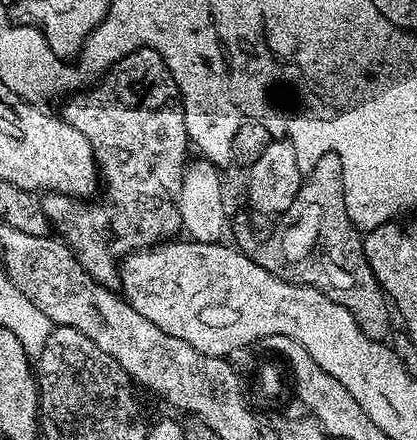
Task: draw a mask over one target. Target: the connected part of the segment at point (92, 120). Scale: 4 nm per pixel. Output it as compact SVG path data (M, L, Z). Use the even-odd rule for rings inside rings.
M141 46L126 54L89 88L69 95L65 102L60 117L76 128L76 132L88 136L88 144L92 144L94 158L98 161L102 187L93 201L53 192L43 193L40 201L53 233L70 247L80 265L103 286L113 287L120 278L122 259L138 250L165 244L183 229L178 197L188 167L186 145L191 145L192 136L186 130L182 95L178 93L170 64L162 53L151 46Z

